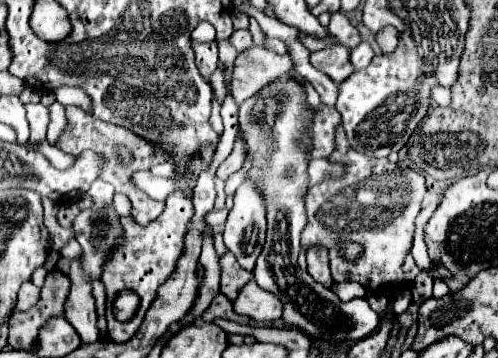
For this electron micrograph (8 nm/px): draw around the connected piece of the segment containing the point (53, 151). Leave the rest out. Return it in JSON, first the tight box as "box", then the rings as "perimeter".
{"box":[35,139,75,169],"perimeter":[[[45,139],[45,141],[41,141],[41,145],[37,145],[37,149],[35,149],[35,151],[43,153],[43,155],[51,161],[51,165],[55,165],[57,169],[67,169],[67,165],[73,165],[73,161],[75,161],[75,157],[71,157],[71,155],[63,153],[63,151],[61,151],[61,149],[57,149],[55,145],[51,145],[47,139]]]}

